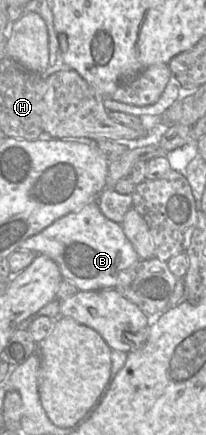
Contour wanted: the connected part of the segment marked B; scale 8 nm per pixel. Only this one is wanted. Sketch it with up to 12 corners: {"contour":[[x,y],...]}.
{"contour":[[96,201],[16,250],[48,256],[80,291],[114,289],[140,260]]}

